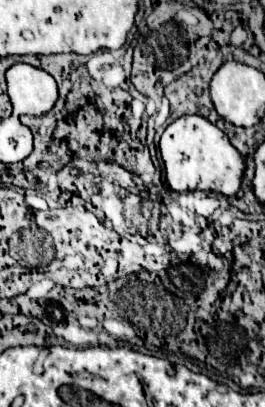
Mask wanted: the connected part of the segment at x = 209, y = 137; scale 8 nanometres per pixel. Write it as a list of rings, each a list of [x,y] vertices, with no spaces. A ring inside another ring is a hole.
[[[184,115],[170,123],[160,137],[160,157],[166,171],[166,183],[172,191],[214,191],[234,197],[244,173],[242,155],[230,145],[228,137],[200,115]]]

